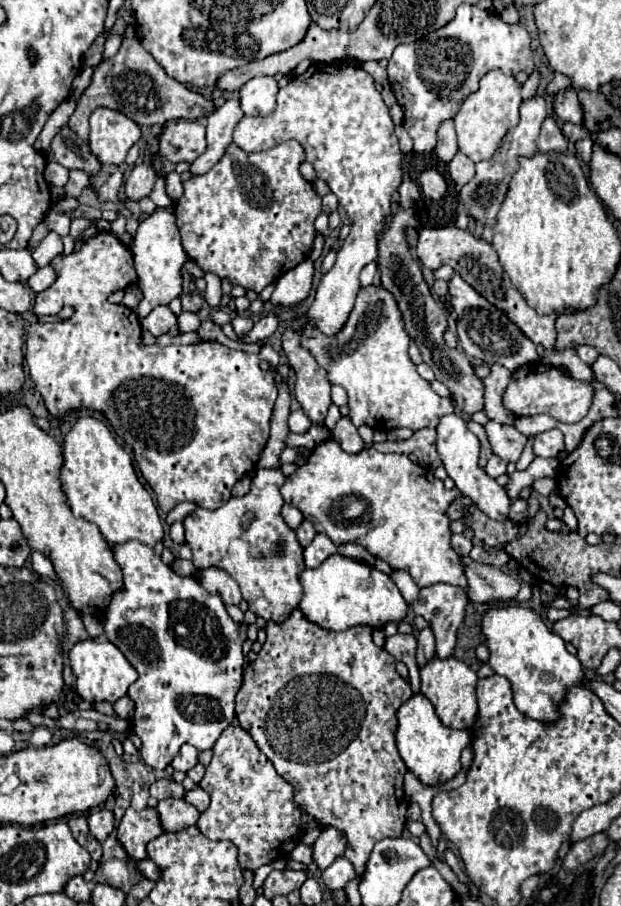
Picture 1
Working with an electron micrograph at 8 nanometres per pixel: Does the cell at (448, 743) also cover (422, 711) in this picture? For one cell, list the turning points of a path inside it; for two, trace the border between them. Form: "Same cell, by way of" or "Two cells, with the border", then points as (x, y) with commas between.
Same cell, by way of (432, 730)

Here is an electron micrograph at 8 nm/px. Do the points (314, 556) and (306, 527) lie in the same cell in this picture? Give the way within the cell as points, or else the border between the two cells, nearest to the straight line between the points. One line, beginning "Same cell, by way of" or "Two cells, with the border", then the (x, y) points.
Two cells, with the border (303, 548), (307, 548), (312, 543), (312, 540), (317, 536), (317, 533)

